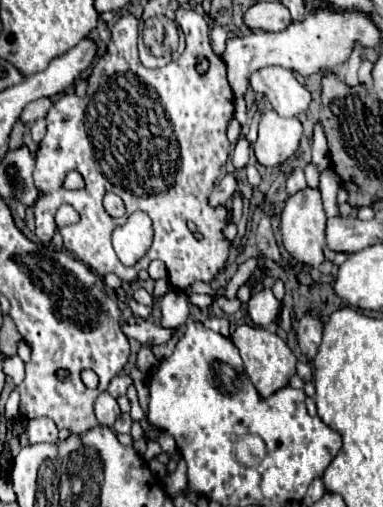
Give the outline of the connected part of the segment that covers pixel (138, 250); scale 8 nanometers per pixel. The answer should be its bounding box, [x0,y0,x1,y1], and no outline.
[112,212,154,266]

